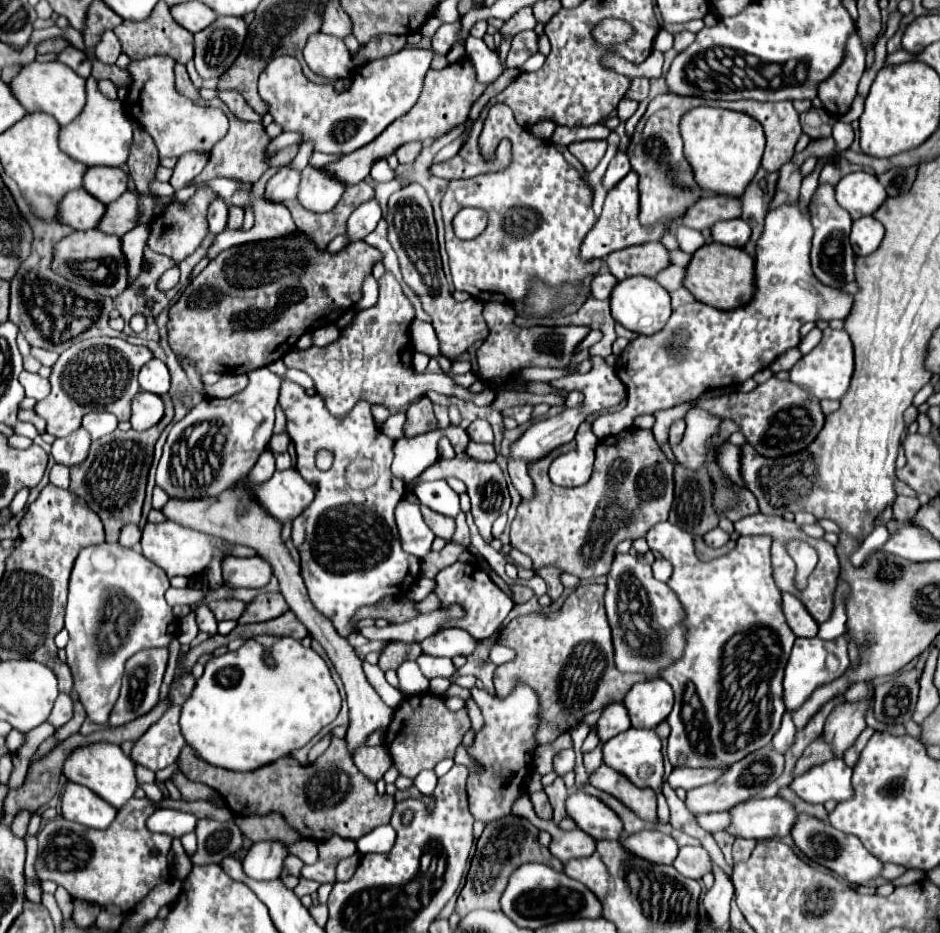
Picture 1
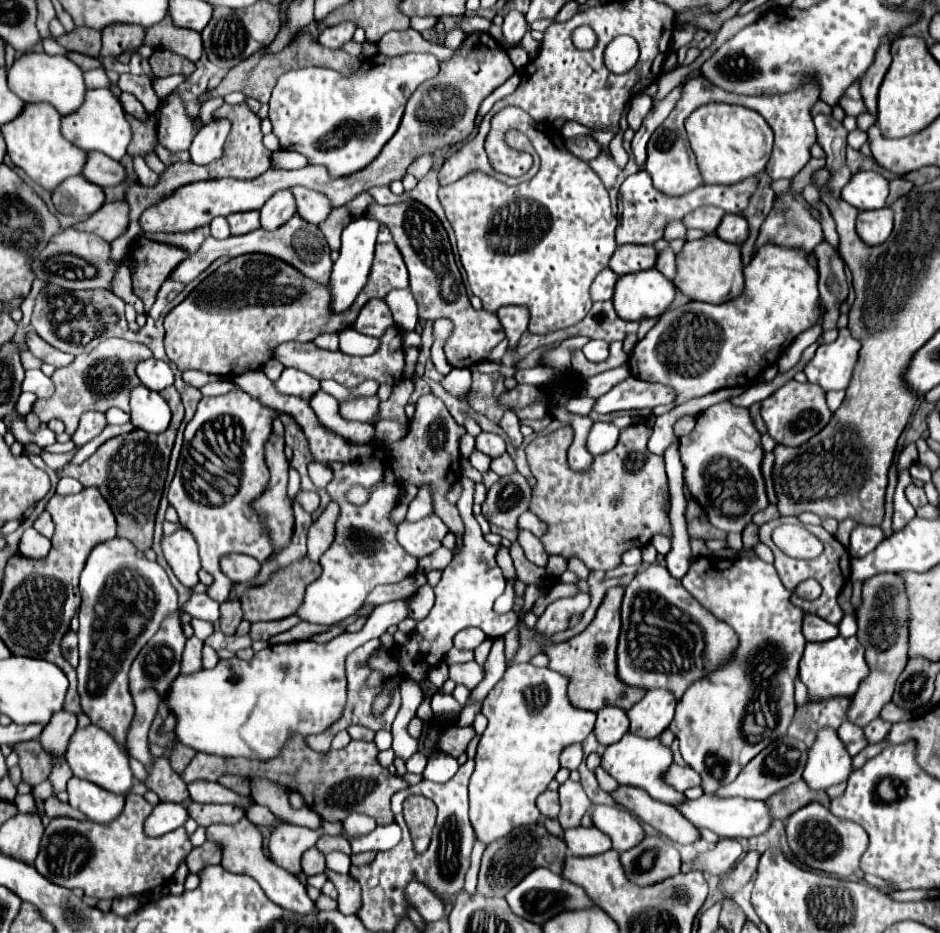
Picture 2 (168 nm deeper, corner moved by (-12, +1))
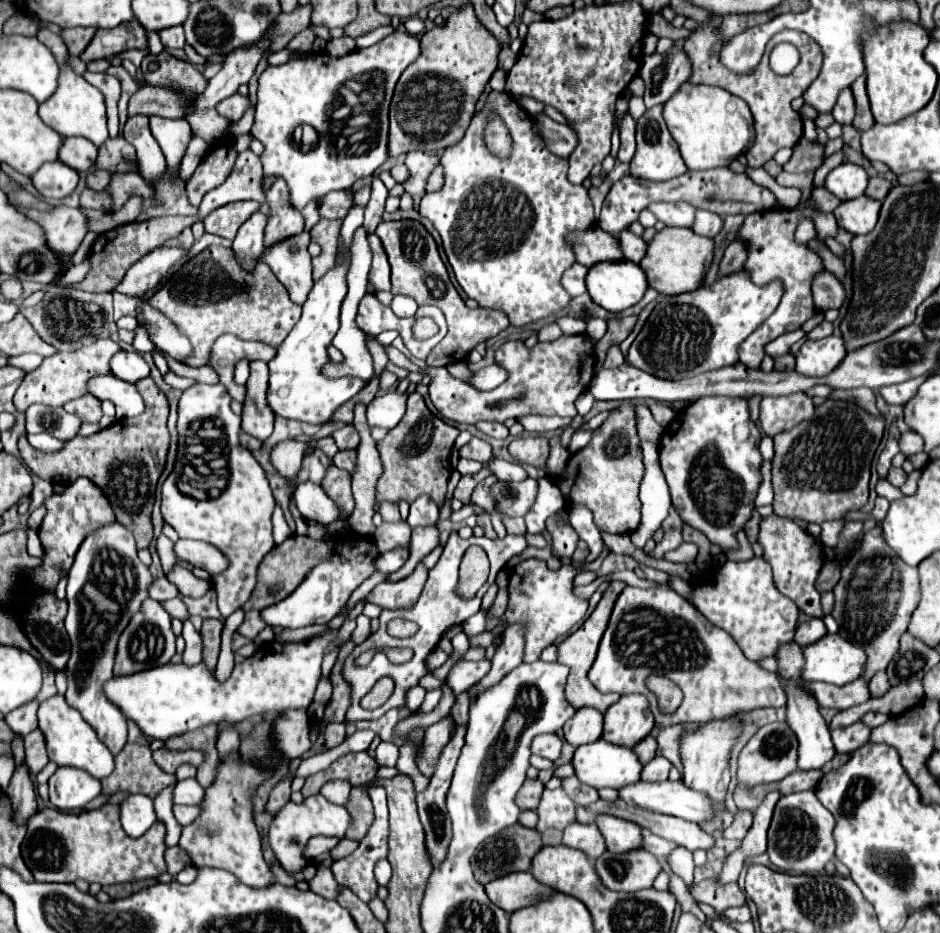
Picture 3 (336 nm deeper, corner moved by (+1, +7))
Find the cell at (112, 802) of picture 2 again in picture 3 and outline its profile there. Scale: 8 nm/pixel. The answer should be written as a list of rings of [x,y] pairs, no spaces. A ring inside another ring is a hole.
[[[58,768],[48,780],[50,802],[60,810],[80,810],[102,790],[100,780],[78,768]]]

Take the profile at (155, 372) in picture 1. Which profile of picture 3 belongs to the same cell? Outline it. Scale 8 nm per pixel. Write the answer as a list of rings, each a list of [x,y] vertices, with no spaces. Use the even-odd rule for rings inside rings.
[[[118,352],[118,354],[114,354],[112,360],[110,360],[110,370],[116,378],[120,378],[124,382],[132,382],[132,384],[150,374],[146,360],[138,352]]]

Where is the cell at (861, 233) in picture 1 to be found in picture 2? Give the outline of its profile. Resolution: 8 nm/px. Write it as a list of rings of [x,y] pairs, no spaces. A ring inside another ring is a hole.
[[[879,208],[873,212],[859,212],[857,216],[859,238],[869,246],[883,244],[893,230],[893,212],[889,208]]]

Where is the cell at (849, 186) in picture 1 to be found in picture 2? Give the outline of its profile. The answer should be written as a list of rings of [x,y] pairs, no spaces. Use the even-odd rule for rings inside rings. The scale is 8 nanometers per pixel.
[[[857,172],[841,190],[841,198],[857,210],[877,210],[885,206],[889,182],[879,172]]]

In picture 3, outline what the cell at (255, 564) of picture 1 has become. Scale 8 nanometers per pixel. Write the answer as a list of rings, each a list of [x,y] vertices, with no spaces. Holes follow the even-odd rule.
[[[178,540],[174,544],[174,552],[176,558],[182,558],[192,566],[202,568],[210,574],[218,574],[228,566],[228,560],[224,560],[224,554],[220,554],[220,550],[200,540]]]

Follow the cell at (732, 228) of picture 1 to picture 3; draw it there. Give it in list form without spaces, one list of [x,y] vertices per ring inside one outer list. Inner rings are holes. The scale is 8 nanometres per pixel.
[[[698,210],[696,212],[696,220],[692,224],[692,230],[700,236],[706,238],[714,238],[722,228],[722,218],[718,214],[708,214],[706,210]]]

